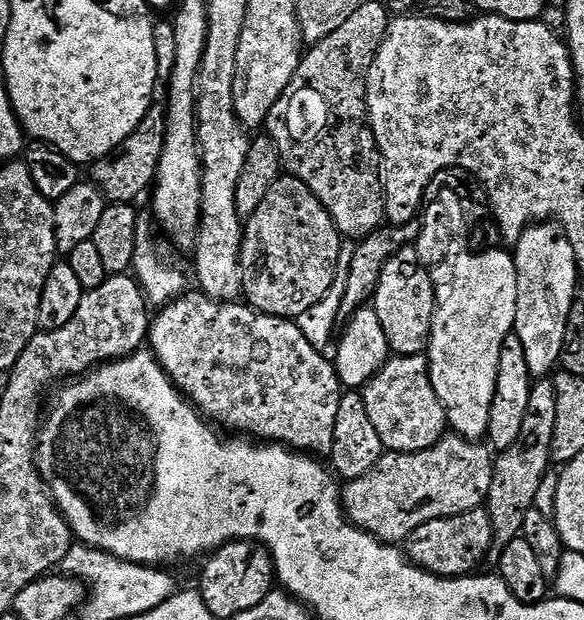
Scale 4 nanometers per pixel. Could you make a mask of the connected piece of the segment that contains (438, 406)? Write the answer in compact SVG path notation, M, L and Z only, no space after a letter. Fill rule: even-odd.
M426 354L397 355L387 360L361 389L368 426L388 452L425 450L445 435L447 409L438 399L428 377L429 358Z

